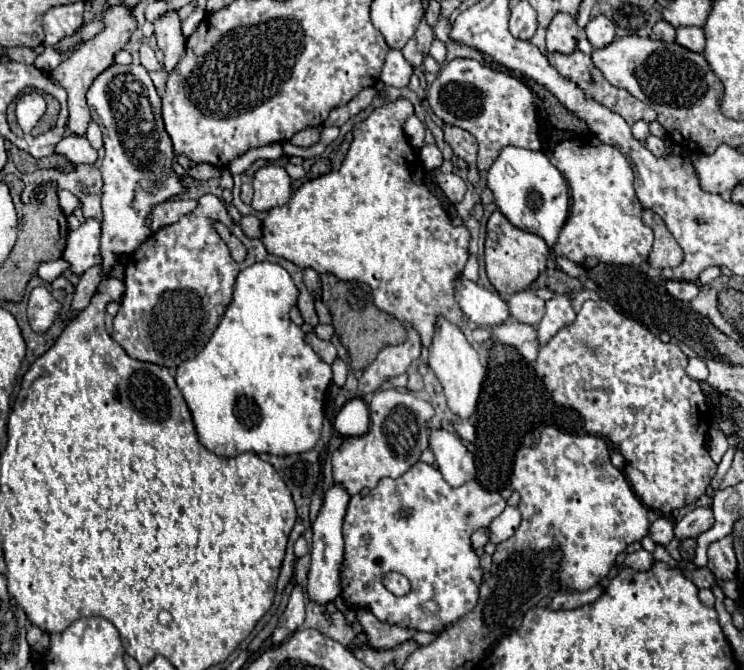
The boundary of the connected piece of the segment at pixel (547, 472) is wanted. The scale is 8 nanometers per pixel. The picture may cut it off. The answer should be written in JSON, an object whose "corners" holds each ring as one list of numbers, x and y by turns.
{"corners":[[547,426,541,432,537,446,525,446,517,450,509,484,511,490,517,490,521,496,517,506,521,512,521,524,511,538,497,544,497,550,493,552,493,564,503,562,509,554,519,550,529,548,541,552,557,548,563,556,559,560,559,572,555,572,555,576,559,576,563,590,583,592,591,586,597,586,613,568,617,554,623,552,631,542,639,542,645,534,649,534,651,522,647,518,647,506,641,504,635,492,631,492,631,486,621,470,611,464,609,446,601,436,573,436]]}

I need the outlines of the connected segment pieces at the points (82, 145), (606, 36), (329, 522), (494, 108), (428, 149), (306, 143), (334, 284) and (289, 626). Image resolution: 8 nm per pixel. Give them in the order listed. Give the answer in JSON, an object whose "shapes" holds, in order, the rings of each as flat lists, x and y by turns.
{"shapes":[[[69,134,56,146,55,153,64,155,74,164,93,164,97,160,97,151,87,142,83,136]],[[605,16,593,18,585,26,585,32,587,32,587,38,593,44,593,48,603,48,615,40,615,26]],[[333,486,325,494,325,502,319,510,319,516,313,524,313,550,311,550,311,568,309,568,309,582,307,582,307,596,315,604,327,604,333,602,341,592,341,580,339,580,339,568,343,562,343,518,349,504,349,494,341,486]],[[451,60,441,68,435,82,427,88,427,102,437,118,441,118,445,124,459,126,477,138,477,164,481,172,491,168,505,146,541,150,533,92,523,80,513,78,507,72,487,68,477,60]],[[425,144,425,146,421,148,419,156,421,156,421,162,423,162,423,166,425,166,427,170,439,168,441,162,443,162,443,156,441,156,441,152,439,152,439,148,437,148,435,144]],[[307,128,307,130,297,132,289,142,295,146,301,146,301,148,309,148,315,142,319,142,319,134,321,134,321,128]],[[323,274,321,282,323,282,323,304,329,308,329,312,333,316,335,334,339,336,341,344,347,348,353,370,365,370,375,360,377,352,383,350,387,344,389,346,403,344,403,340,407,338,407,330,405,330,403,322,399,322,397,318,393,318,387,312,373,306,371,288,367,284,341,282,333,274]],[[295,584,291,596,289,596,289,602,287,602,287,608,283,610,279,622,277,622,277,628,271,636,273,644,277,646,281,640,285,640,289,634,293,634,305,620,305,594,303,594,303,588,299,584]]]}

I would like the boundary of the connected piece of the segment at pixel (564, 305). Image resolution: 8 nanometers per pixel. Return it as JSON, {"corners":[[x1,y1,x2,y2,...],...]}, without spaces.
{"corners":[[555,294,551,300,547,300,547,312,537,328,539,344,547,344,551,336,555,336,563,326,571,324,575,320,575,310,571,306,569,296]]}

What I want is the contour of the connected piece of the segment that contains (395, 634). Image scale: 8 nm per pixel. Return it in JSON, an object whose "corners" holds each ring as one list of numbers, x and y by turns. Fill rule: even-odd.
{"corners":[[355,608,355,616,357,622,363,626,365,634,369,636,371,648,375,650,391,650,417,634,417,630,413,628,403,628,399,624,383,624,373,616,369,608]]}

